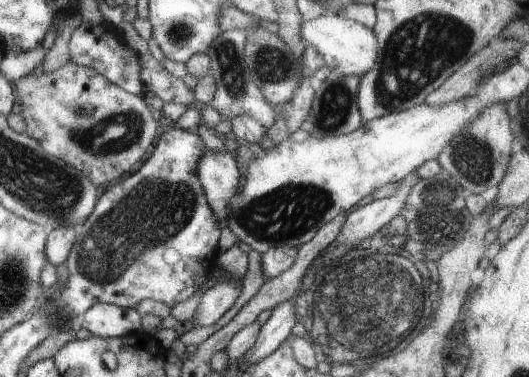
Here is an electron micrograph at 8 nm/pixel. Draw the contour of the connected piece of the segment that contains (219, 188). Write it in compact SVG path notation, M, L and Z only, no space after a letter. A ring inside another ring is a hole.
M206 149L196 161L196 177L204 191L210 210L224 225L228 215L228 201L238 189L238 169L235 157L228 151Z

